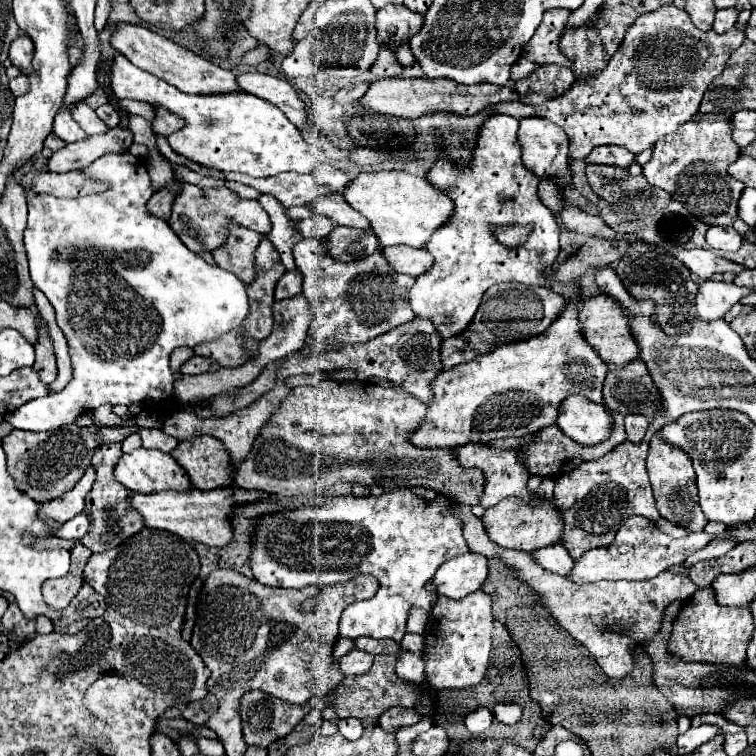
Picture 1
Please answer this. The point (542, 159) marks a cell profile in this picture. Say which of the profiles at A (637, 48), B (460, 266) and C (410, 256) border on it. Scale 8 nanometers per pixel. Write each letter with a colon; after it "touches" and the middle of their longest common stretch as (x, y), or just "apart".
A: touches (557, 125)
B: touches (521, 154)
C: apart

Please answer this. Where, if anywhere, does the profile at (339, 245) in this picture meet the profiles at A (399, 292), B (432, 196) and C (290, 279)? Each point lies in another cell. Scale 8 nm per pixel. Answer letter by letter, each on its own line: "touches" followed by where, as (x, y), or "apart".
A: touches (345, 261)
B: touches (376, 236)
C: apart

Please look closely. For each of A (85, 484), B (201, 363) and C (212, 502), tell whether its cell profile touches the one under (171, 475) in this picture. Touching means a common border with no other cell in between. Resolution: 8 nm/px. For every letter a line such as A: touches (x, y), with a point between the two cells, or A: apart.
A: apart
B: apart
C: touches (160, 491)

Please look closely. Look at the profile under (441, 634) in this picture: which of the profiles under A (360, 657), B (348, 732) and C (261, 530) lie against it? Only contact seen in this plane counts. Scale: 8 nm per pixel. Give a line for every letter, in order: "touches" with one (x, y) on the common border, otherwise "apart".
A: apart
B: apart
C: touches (434, 605)

